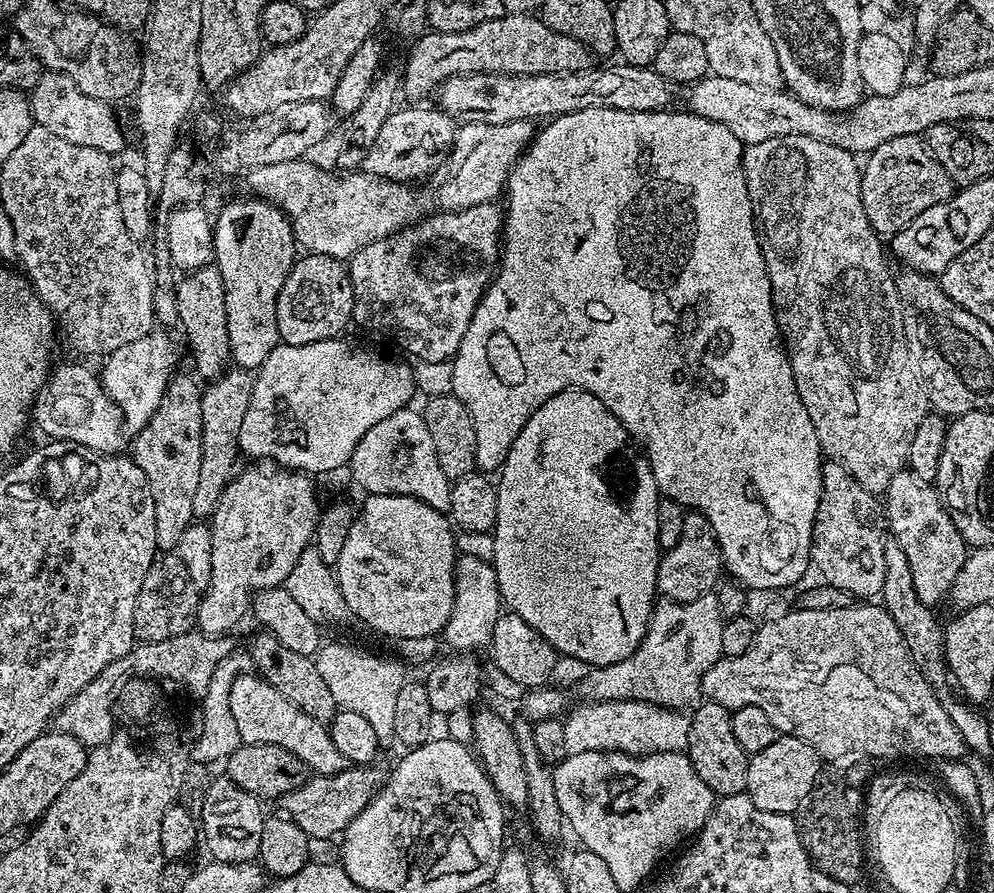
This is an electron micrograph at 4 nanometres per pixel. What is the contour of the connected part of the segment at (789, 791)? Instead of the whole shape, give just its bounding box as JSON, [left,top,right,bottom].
[744,735,822,816]

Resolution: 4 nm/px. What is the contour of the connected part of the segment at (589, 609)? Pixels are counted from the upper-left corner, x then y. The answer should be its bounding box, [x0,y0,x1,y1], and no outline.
[494,390,662,666]

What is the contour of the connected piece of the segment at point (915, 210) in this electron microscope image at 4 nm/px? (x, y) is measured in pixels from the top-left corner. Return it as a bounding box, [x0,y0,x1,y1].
[860,136,954,238]

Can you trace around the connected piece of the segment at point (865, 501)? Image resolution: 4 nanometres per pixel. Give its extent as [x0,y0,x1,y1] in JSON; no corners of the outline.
[812,464,886,598]

